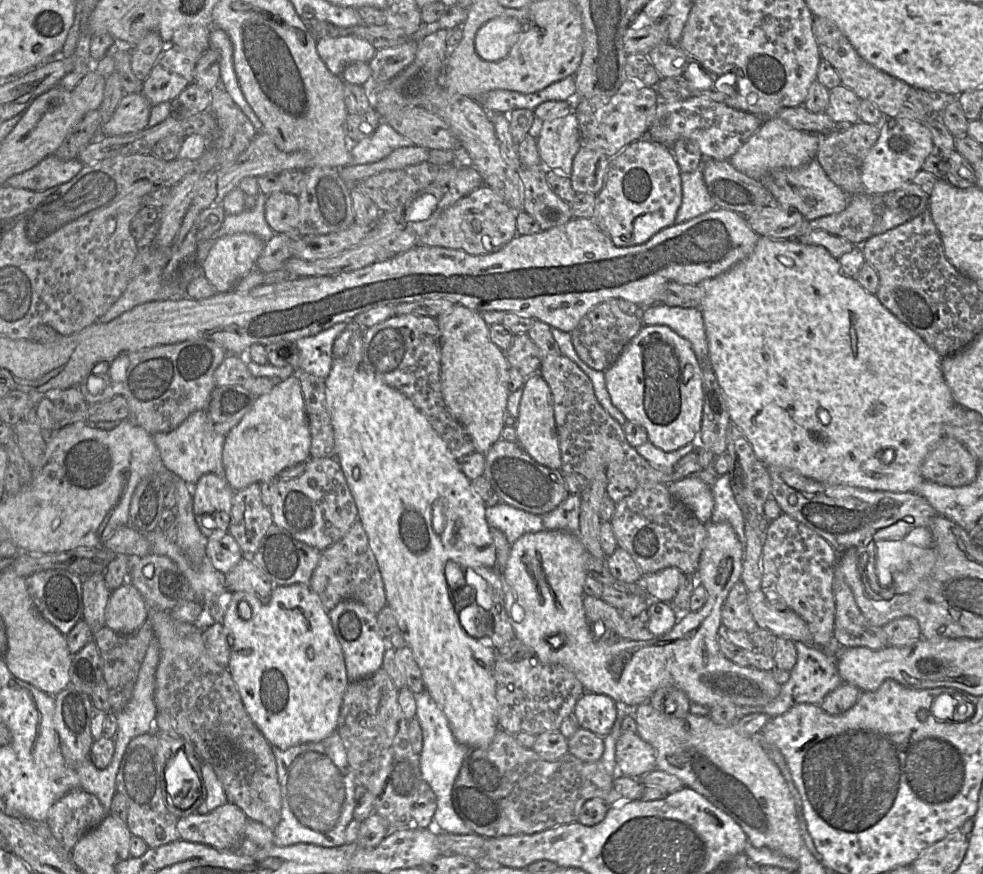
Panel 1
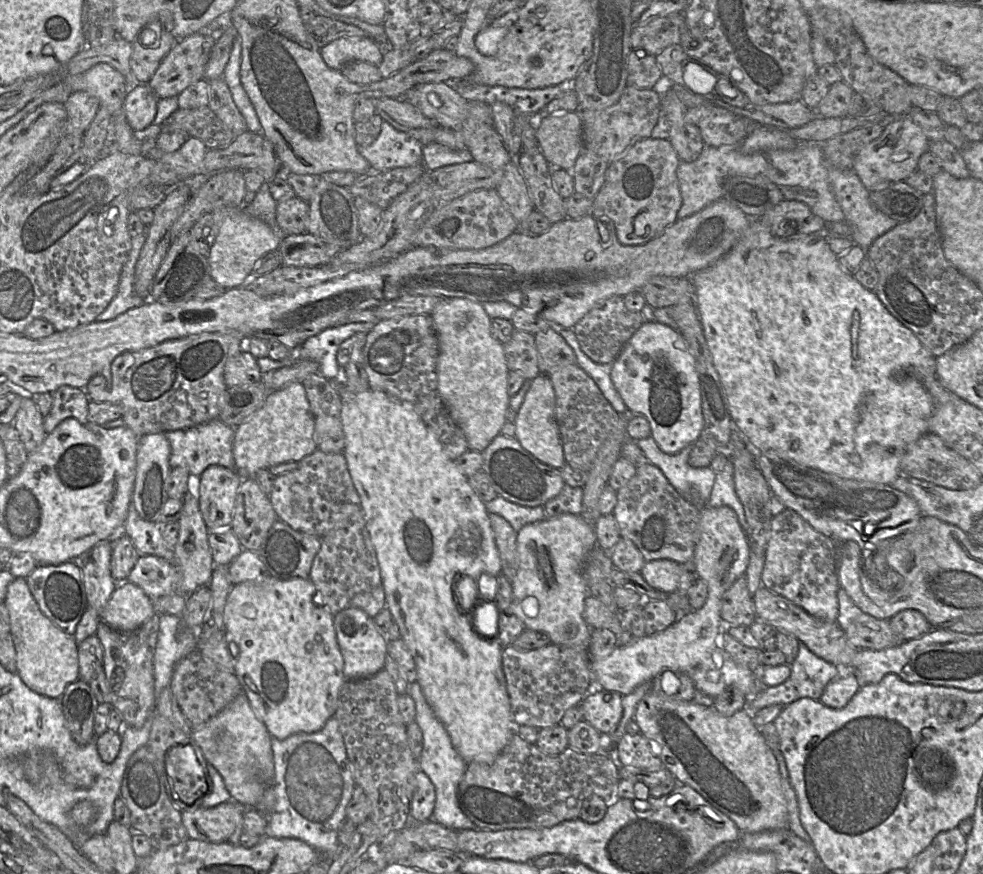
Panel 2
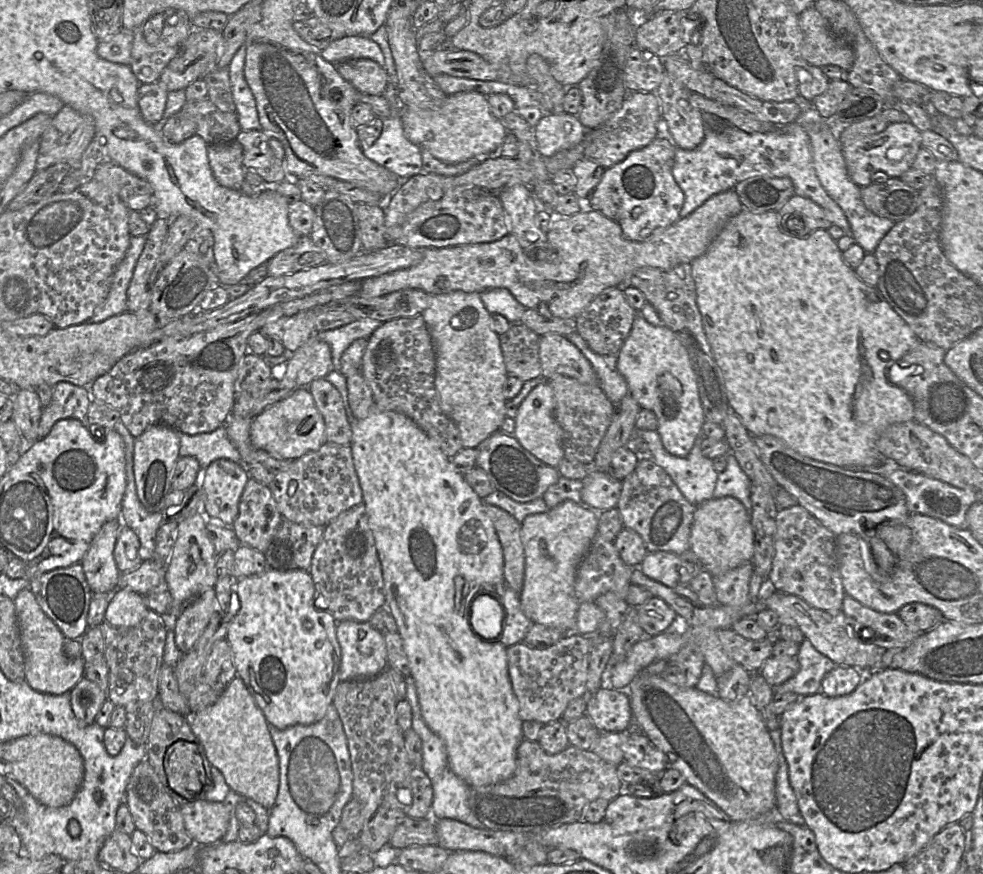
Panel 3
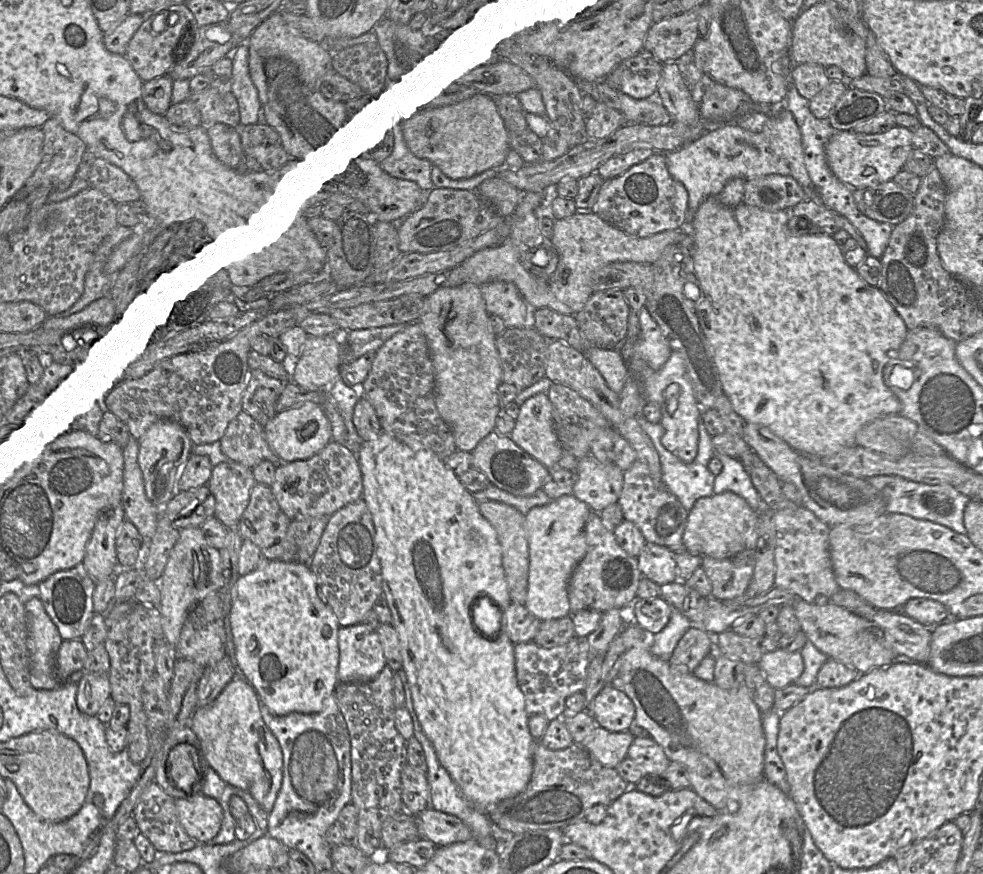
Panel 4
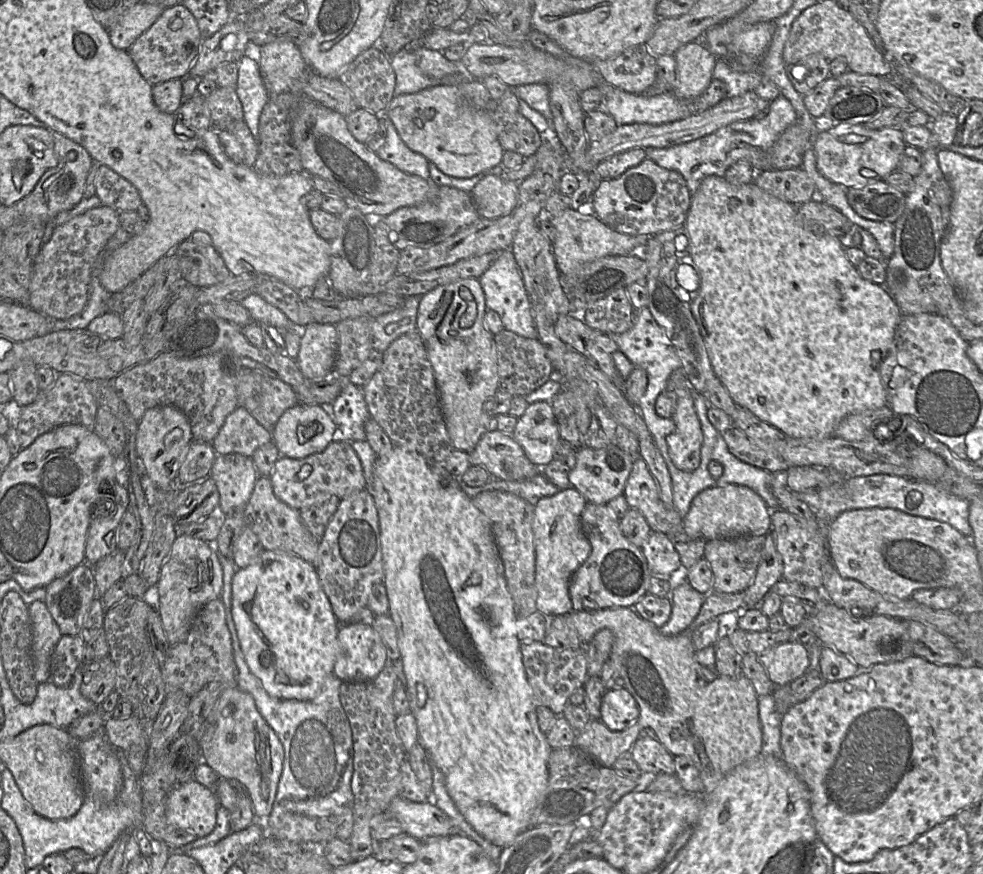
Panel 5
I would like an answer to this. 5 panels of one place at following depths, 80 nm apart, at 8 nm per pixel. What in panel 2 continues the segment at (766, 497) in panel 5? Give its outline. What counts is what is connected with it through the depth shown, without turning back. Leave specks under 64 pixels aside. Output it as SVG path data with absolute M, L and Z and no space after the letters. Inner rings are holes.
M732 460L726 464L722 472L717 473L708 505L712 507L728 506L733 509L742 529L747 534L748 523L744 508L735 492L734 466Z

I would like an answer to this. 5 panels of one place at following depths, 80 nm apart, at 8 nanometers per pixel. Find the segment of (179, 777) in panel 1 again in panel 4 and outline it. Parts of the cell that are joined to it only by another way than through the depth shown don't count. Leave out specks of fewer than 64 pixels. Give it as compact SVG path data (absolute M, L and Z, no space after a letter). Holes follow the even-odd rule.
M180 743L171 749L166 760L166 773L175 786L189 796L203 794L205 771L192 745Z

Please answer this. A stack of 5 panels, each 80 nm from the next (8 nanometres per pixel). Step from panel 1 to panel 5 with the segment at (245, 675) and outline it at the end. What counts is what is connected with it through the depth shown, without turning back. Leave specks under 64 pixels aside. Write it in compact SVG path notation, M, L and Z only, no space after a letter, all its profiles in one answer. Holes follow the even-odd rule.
M264 550L250 565L238 569L232 580L232 617L236 627L240 647L251 672L260 680L266 692L273 698L301 701L312 700L318 696L325 679L333 674L333 668L339 653L338 630L340 623L332 611L331 604L323 591L315 567L305 560L282 551Z

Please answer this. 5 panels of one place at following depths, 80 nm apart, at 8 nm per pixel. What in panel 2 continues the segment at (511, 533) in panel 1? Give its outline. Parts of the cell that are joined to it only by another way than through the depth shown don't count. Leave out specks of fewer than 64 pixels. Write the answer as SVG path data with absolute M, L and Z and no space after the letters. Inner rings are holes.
M499 495L484 504L488 513L502 516L517 533L527 524L547 519L543 506L525 507L512 503Z

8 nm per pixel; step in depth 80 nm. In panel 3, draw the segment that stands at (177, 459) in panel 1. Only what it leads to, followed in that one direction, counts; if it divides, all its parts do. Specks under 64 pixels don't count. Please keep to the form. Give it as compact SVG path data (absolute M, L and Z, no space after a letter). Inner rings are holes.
M222 425L210 433L187 435L179 433L180 458L192 456L204 471L212 462L218 459L227 459L237 464L242 464L241 456L230 441L226 426Z

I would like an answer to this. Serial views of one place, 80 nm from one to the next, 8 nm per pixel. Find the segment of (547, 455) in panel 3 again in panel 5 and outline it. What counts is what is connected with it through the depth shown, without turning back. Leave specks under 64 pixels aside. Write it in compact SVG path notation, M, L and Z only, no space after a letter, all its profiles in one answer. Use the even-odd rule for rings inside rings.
M550 402L529 404L511 436L534 465L543 468L550 463L560 439Z

